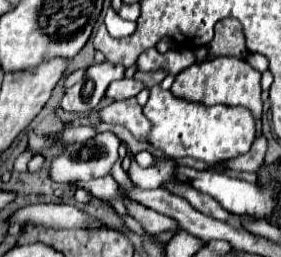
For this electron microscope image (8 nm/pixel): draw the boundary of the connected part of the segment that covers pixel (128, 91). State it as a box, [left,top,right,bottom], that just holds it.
[105,79,145,99]

